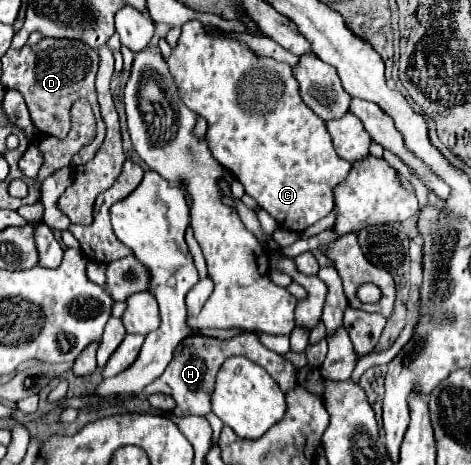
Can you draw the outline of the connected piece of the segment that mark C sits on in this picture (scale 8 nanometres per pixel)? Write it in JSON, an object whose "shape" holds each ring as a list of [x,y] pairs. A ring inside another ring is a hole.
{"shape":[[[188,21],[182,25],[178,45],[168,57],[168,67],[176,77],[176,85],[180,85],[180,93],[188,109],[208,121],[208,145],[212,155],[244,185],[246,195],[254,197],[258,205],[278,221],[280,227],[302,233],[306,227],[314,225],[332,211],[334,187],[348,177],[352,165],[336,155],[324,121],[320,121],[320,117],[304,105],[298,91],[298,81],[294,79],[288,63],[258,57],[246,43],[210,33],[200,21]],[[248,97],[252,103],[252,113],[244,111],[240,105]]]}

